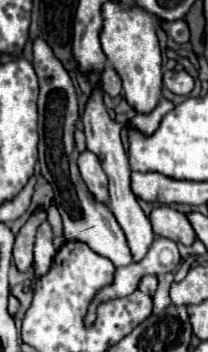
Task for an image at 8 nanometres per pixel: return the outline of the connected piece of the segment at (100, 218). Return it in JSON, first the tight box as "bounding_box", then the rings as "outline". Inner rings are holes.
{"bounding_box":[32,38,132,268],"outline":[[[34,38],[32,48],[34,48],[32,64],[38,70],[36,74],[40,80],[40,98],[38,98],[40,176],[44,176],[50,182],[50,186],[54,188],[56,204],[58,204],[62,224],[64,224],[64,238],[86,242],[94,252],[110,258],[116,268],[128,266],[132,262],[132,258],[130,258],[130,248],[126,246],[126,236],[122,234],[122,228],[118,226],[114,214],[104,204],[94,200],[94,196],[88,192],[82,176],[78,174],[78,150],[74,144],[74,130],[78,126],[80,112],[78,112],[78,98],[76,98],[74,84],[44,38]]]}

